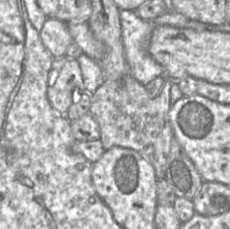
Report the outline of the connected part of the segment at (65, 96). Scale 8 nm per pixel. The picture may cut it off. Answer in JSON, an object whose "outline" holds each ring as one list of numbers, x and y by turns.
{"outline":[[56,58,49,72,47,97,56,112,66,114,77,95,83,92,80,65,74,58]]}

